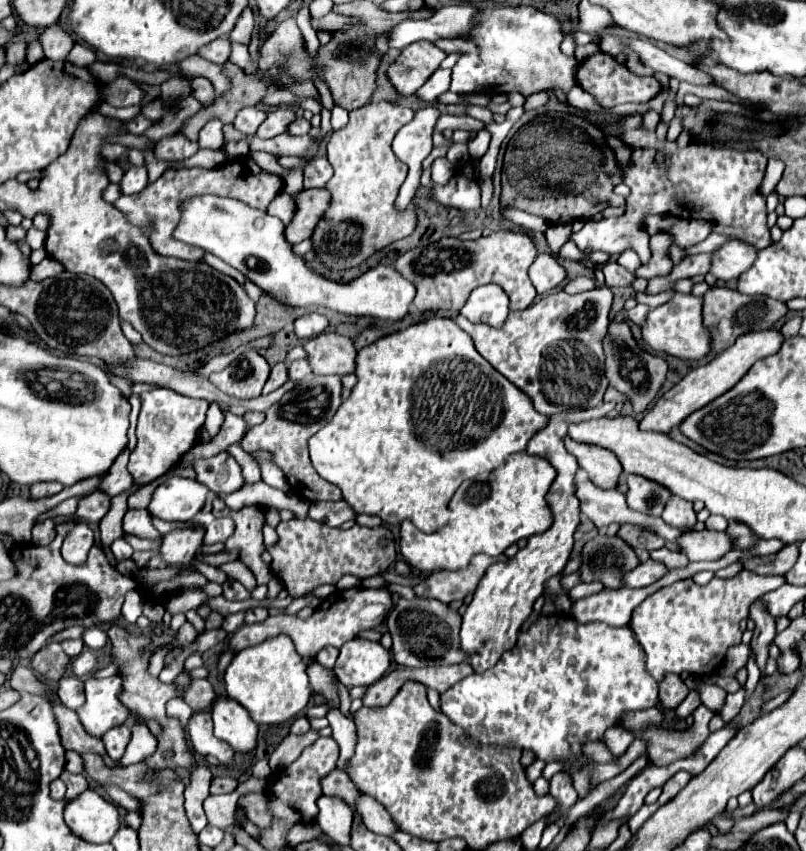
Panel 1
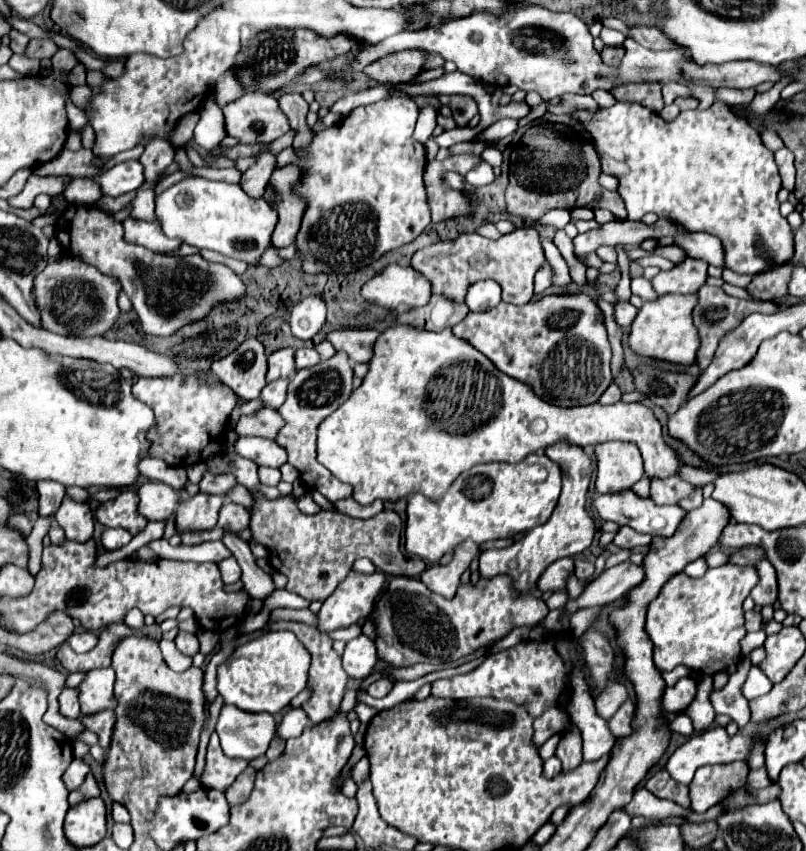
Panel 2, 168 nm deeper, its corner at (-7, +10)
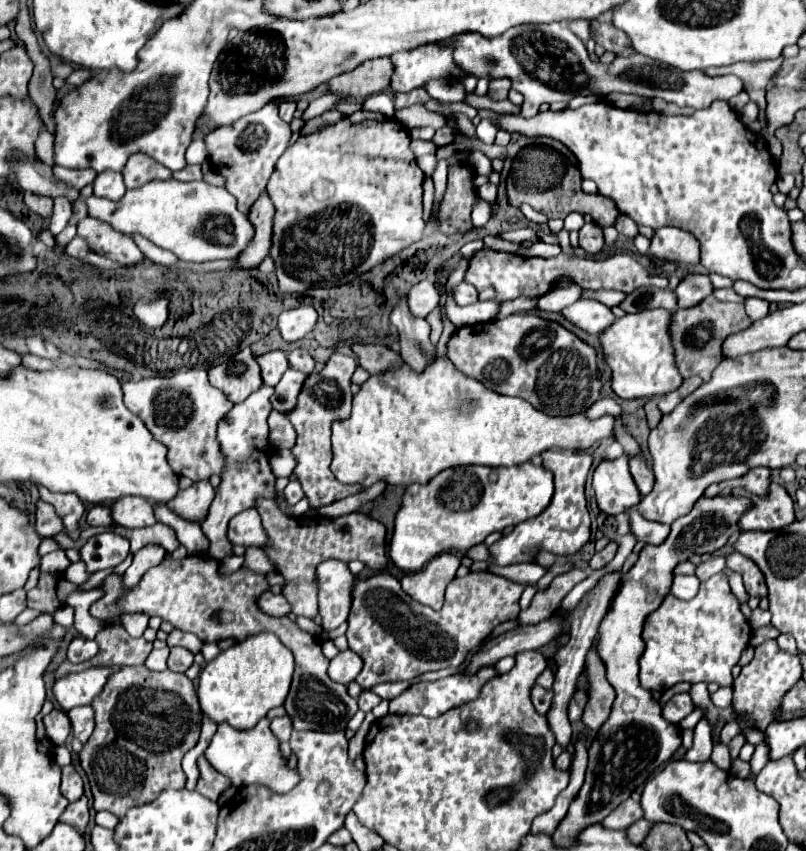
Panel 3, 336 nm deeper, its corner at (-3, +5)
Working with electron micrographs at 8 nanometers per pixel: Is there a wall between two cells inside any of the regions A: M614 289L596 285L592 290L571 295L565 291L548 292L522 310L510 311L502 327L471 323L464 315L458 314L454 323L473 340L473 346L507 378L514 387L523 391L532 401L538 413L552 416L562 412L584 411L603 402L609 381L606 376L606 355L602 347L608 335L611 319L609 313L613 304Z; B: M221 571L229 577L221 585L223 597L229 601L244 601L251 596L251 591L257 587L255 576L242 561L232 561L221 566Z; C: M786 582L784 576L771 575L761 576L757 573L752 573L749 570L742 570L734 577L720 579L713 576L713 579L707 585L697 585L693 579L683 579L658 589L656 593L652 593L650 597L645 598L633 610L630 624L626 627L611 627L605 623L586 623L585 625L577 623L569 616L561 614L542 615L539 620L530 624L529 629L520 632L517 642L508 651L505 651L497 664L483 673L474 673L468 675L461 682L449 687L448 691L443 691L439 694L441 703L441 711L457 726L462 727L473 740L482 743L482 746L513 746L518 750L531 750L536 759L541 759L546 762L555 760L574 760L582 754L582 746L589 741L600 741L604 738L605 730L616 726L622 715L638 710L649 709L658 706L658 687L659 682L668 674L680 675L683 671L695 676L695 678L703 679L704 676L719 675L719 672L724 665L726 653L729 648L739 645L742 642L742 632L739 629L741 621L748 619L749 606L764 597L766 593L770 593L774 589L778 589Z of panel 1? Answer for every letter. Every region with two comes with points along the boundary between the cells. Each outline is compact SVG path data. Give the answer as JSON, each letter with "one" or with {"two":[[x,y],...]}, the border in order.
{"A":"one","B":{"two":[[229,578],[238,580],[249,592]]},"C":{"two":[[629,625],[636,641],[644,652],[646,670],[658,682]]}}

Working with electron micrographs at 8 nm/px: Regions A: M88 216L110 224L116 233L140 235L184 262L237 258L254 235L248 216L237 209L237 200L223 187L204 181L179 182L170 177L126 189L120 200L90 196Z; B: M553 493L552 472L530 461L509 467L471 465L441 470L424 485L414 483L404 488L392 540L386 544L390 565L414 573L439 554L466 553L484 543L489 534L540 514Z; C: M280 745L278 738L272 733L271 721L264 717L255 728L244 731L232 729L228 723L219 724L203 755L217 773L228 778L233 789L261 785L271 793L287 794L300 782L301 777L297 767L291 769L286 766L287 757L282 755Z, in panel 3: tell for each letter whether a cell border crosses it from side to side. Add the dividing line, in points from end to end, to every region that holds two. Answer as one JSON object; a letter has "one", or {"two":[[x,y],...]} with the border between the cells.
{"A":"one","B":"one","C":"one"}

